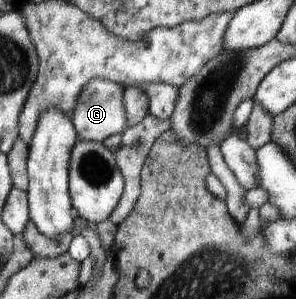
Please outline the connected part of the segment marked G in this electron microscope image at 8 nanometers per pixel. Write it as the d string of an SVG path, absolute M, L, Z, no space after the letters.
M93 79L85 85L83 91L77 97L75 109L73 109L73 119L78 137L88 142L103 142L104 139L115 135L122 134L127 128L127 117L123 109L123 91L124 86L113 83L107 79Z

